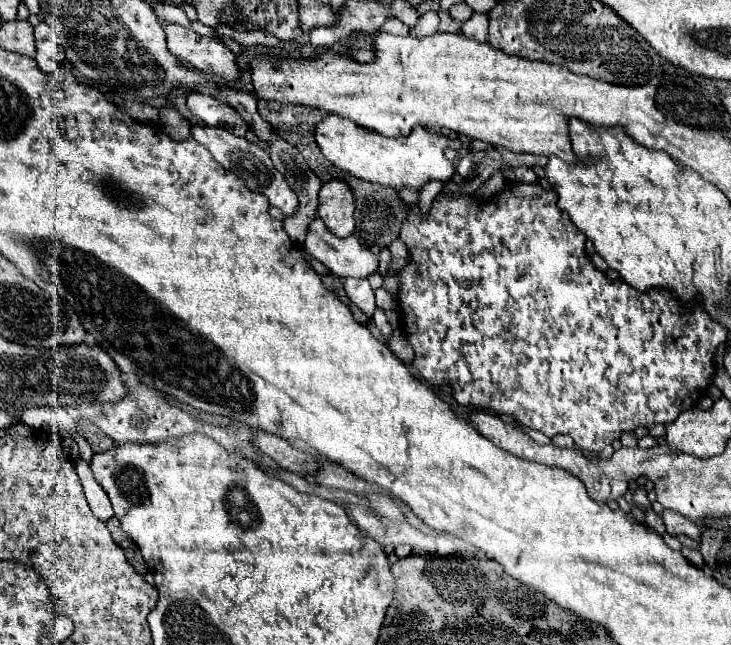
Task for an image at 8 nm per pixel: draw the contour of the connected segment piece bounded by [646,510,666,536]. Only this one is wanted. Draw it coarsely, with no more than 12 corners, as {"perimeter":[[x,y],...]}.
{"perimeter":[[652,510],[646,512],[646,524],[660,536],[666,532],[664,522]]}

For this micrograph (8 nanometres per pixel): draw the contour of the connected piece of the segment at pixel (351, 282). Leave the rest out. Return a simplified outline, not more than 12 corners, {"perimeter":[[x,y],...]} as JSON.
{"perimeter":[[348,278],[348,298],[366,314],[376,310],[368,280]]}

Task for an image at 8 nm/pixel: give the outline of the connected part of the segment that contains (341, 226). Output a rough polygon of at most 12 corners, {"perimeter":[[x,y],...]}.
{"perimeter":[[344,180],[322,186],[318,216],[336,236],[354,232],[354,196]]}

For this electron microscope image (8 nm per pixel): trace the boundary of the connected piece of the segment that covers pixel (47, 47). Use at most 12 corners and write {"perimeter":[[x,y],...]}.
{"perimeter":[[54,40],[36,42],[36,64],[54,74],[64,66],[64,48]]}

